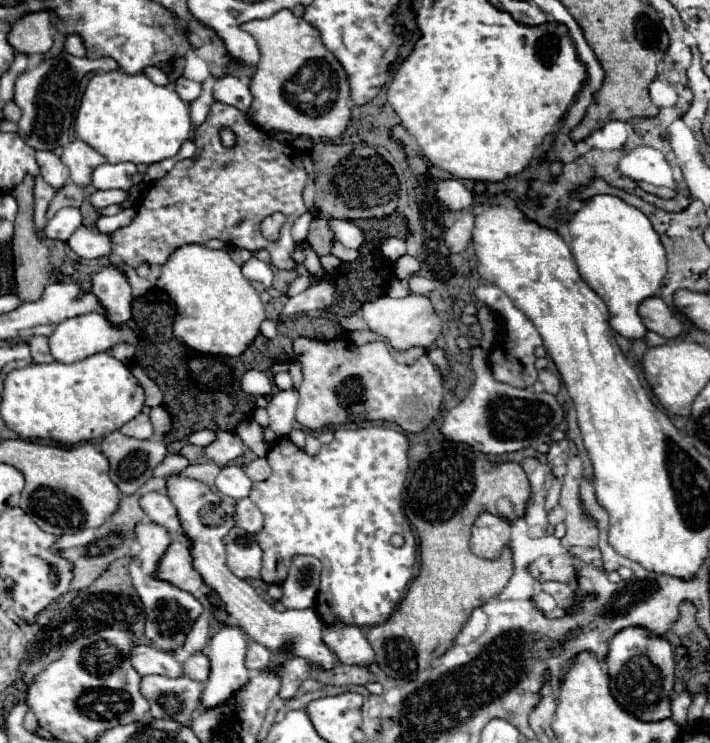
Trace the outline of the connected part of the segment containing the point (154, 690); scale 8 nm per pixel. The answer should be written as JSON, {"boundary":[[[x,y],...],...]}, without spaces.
{"boundary":[[[160,675],[142,677],[142,695],[150,703],[150,715],[154,719],[174,719],[188,725],[192,713],[200,705],[204,685],[188,677],[168,679]]]}

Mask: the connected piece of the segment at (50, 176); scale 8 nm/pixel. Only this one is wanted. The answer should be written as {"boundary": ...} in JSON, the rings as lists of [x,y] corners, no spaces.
{"boundary":[[[36,151],[36,163],[44,181],[54,189],[60,189],[70,179],[68,167],[64,167],[60,157],[56,157],[52,151]]]}

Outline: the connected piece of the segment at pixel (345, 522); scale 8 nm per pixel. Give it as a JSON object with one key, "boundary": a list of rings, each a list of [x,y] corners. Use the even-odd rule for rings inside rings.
{"boundary":[[[368,424],[356,429],[336,429],[334,441],[324,445],[316,457],[294,447],[290,439],[278,439],[266,459],[272,475],[264,483],[254,483],[250,491],[250,499],[264,515],[264,529],[256,535],[262,549],[262,579],[266,583],[280,583],[294,555],[318,557],[324,569],[315,609],[324,623],[332,623],[336,617],[356,627],[384,623],[412,581],[416,563],[416,541],[402,510],[408,439],[400,431]],[[396,533],[406,541],[402,547],[392,547],[390,543],[390,537]]]}

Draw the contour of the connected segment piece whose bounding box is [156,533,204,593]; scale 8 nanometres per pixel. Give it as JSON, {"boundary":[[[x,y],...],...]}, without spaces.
{"boundary":[[[176,535],[166,553],[158,561],[156,579],[166,581],[186,593],[196,593],[204,587],[204,581],[192,569],[192,557],[188,555],[188,539],[184,535]]]}

